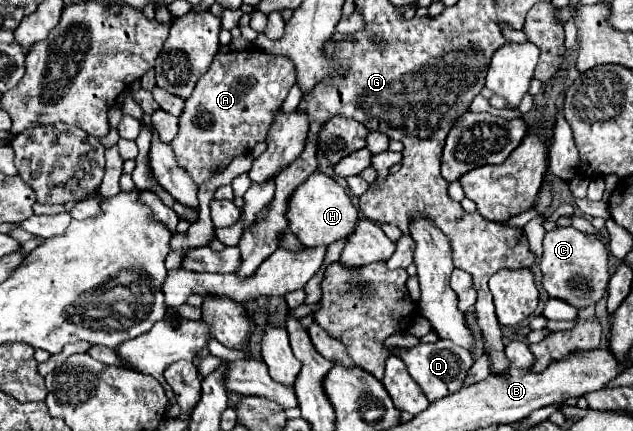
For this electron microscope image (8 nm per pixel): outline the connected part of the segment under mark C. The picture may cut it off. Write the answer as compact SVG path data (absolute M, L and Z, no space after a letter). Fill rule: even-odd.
M573 226L555 228L551 232L545 232L543 260L541 260L543 288L547 290L551 298L561 298L573 304L575 308L583 308L593 302L599 302L611 278L607 270L607 256L609 252L597 236L583 234L575 230Z

